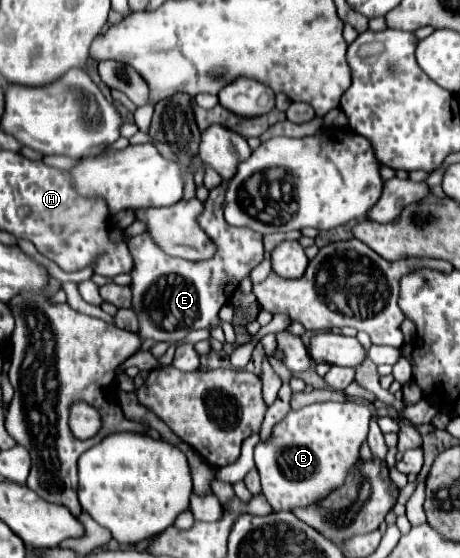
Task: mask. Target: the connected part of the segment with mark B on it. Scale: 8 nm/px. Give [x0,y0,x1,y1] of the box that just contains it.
[254,403,370,511]

